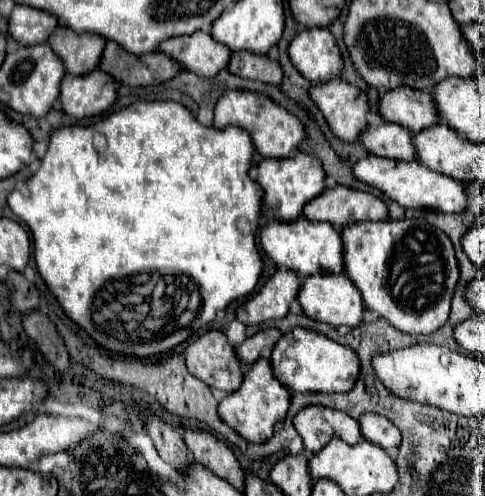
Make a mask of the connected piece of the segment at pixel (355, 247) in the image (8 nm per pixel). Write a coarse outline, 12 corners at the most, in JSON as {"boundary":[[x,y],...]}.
{"boundary":[[421,218],[341,230],[365,310],[405,334],[447,322],[453,244]]}

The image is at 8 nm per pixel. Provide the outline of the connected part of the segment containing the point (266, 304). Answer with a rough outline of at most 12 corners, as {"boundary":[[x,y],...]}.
{"boundary":[[281,268],[235,312],[245,326],[283,318],[297,274]]}

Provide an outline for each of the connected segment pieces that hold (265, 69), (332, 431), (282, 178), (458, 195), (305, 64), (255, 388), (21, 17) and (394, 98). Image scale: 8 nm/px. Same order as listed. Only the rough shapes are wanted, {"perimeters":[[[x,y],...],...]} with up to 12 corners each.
{"perimeters":[[[235,52],[227,70],[247,80],[281,84],[281,66],[267,56]],[[303,408],[293,426],[313,454],[333,436],[361,438],[357,420],[339,410]],[[303,152],[261,160],[249,178],[263,210],[301,218],[325,188],[321,162]],[[367,156],[353,176],[403,208],[459,214],[465,186],[423,164]],[[305,28],[289,44],[311,84],[339,78],[343,60],[327,28]],[[267,358],[243,372],[219,402],[219,418],[263,444],[285,420],[289,392]],[[21,8],[9,14],[7,34],[21,46],[47,42],[55,16]],[[383,92],[379,114],[411,132],[437,124],[433,96]]]}

